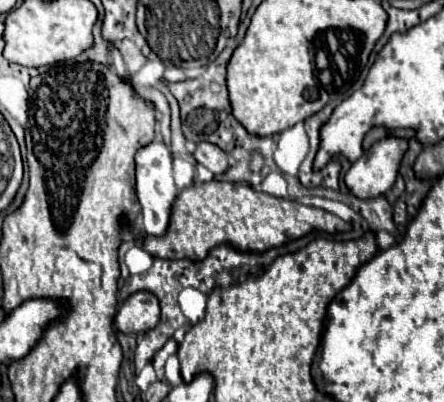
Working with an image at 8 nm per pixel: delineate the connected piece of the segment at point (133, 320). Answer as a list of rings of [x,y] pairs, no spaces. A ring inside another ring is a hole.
[[[135,292],[121,304],[115,316],[115,328],[125,334],[141,334],[155,328],[159,318],[161,308],[157,304],[157,296],[151,292]]]

